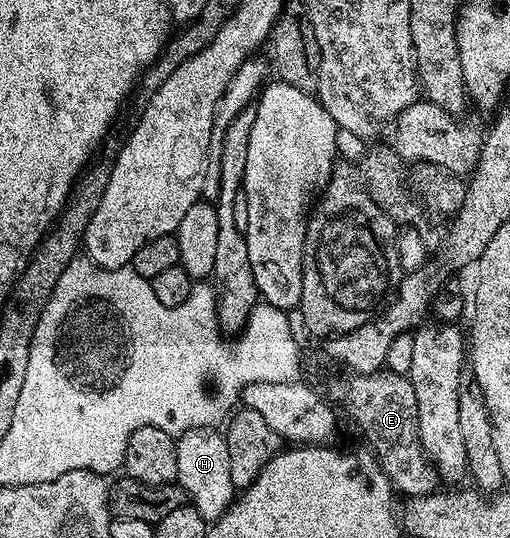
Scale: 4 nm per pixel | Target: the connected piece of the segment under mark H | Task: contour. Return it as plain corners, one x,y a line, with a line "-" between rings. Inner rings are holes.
213,428
188,430
177,438
176,449
176,482
185,491
189,506
194,507
196,513
208,521
219,519
236,498
225,436

